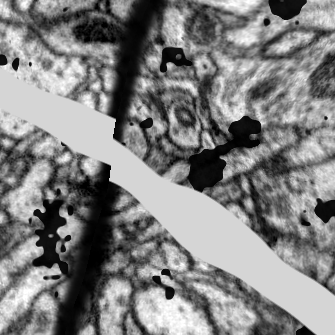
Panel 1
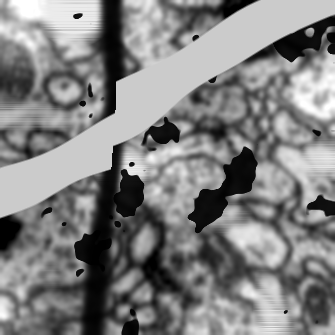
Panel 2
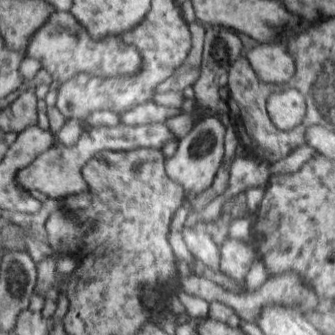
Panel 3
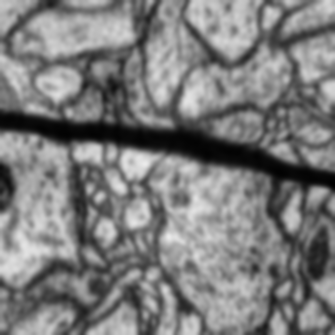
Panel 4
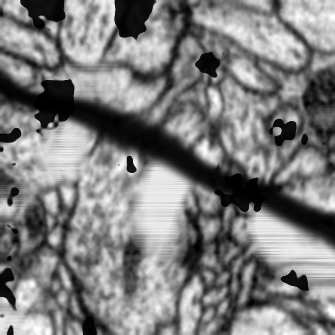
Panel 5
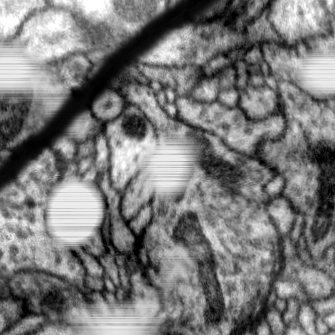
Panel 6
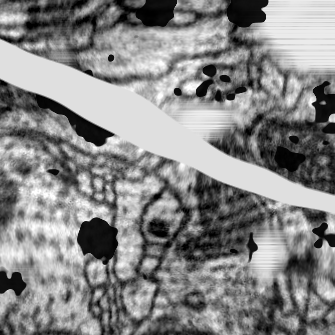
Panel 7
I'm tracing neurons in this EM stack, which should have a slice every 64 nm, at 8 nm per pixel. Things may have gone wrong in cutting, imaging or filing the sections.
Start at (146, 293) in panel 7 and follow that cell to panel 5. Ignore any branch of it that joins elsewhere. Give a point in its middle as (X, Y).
(189, 314)

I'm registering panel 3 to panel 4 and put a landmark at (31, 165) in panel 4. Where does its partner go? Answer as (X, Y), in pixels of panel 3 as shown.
(315, 189)

